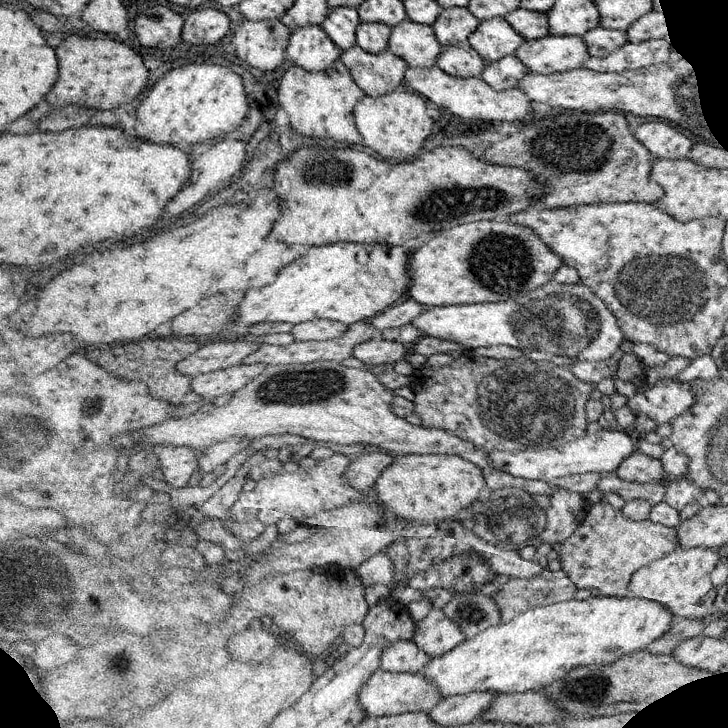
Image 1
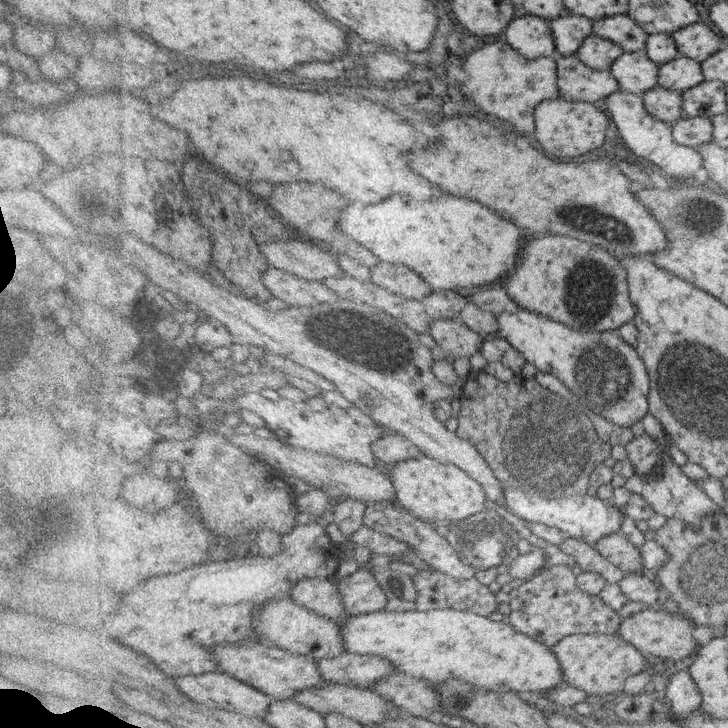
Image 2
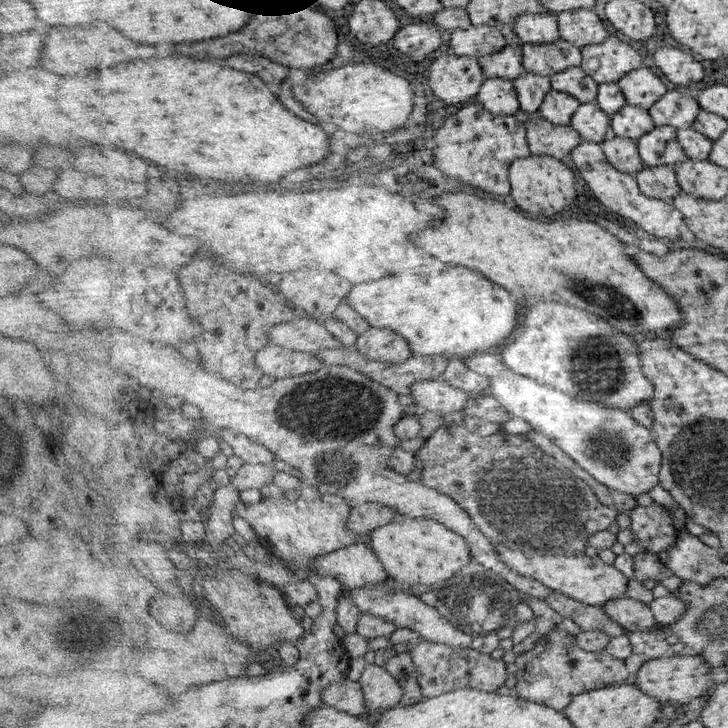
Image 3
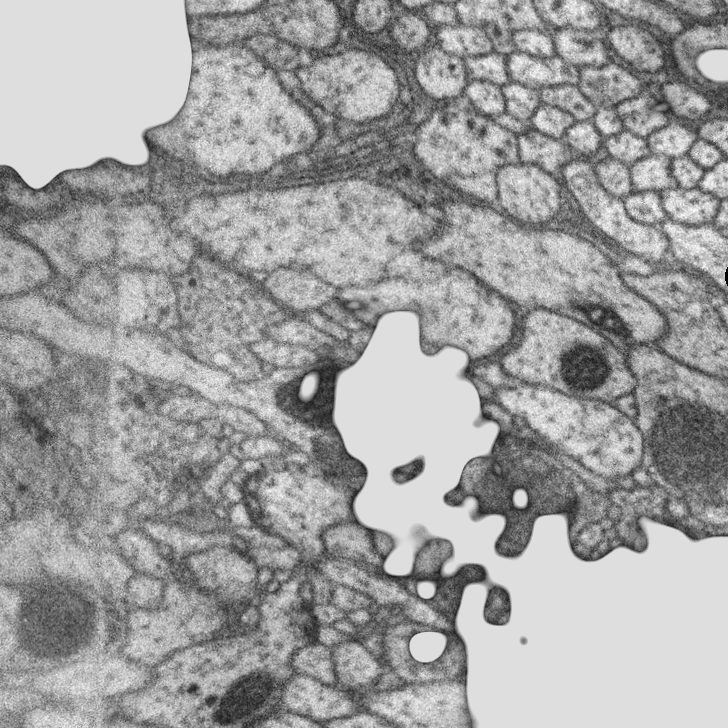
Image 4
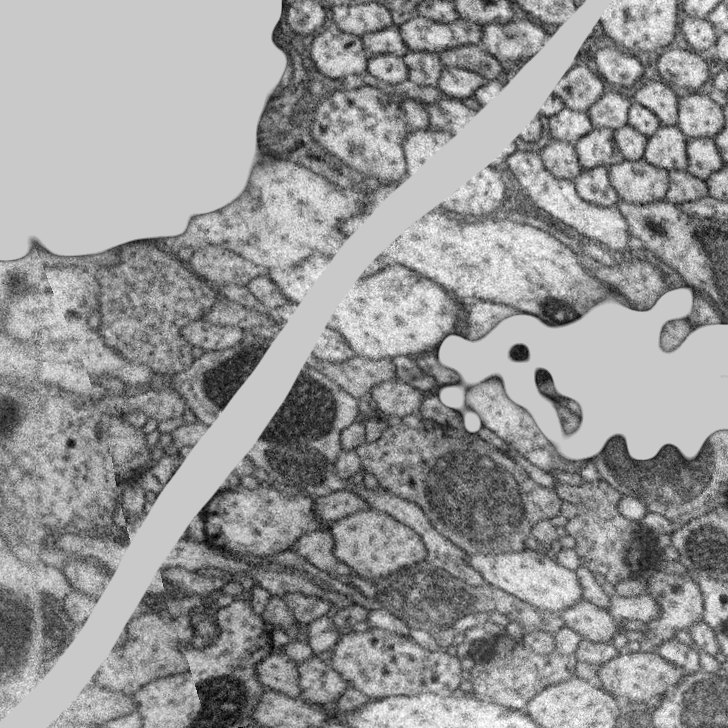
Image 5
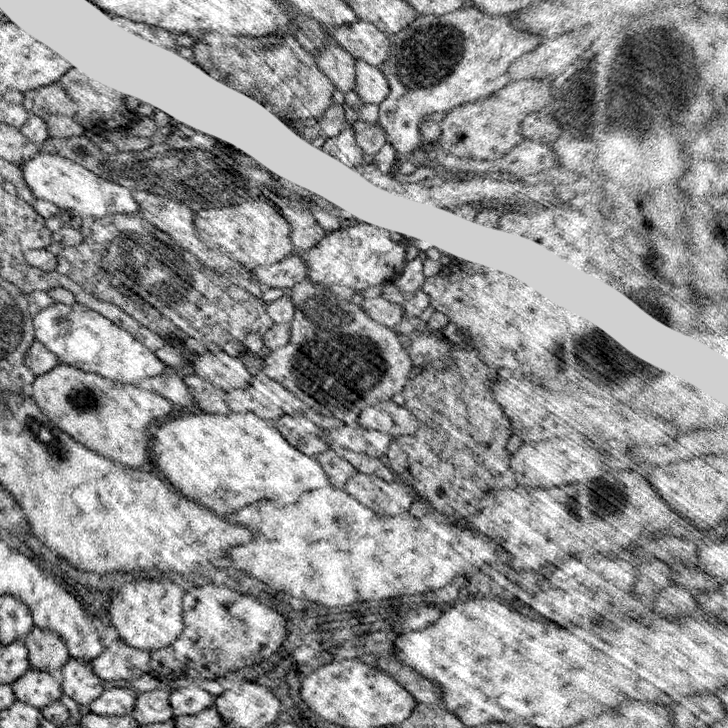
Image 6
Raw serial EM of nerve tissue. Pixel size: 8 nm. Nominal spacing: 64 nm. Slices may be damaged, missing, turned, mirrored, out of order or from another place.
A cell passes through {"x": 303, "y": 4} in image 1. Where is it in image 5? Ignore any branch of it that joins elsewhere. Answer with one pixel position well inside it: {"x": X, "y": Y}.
{"x": 390, "y": 42}

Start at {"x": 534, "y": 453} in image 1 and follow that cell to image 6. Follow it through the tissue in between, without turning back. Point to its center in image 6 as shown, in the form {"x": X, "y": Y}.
{"x": 65, "y": 184}

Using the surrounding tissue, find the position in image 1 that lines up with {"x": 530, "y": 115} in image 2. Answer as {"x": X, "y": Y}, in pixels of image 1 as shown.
{"x": 353, "y": 127}

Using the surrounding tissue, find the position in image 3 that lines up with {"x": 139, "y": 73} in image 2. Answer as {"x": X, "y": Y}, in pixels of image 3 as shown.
{"x": 126, "y": 185}

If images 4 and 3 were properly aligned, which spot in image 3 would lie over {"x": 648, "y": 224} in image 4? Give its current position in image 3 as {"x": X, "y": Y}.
{"x": 664, "y": 203}

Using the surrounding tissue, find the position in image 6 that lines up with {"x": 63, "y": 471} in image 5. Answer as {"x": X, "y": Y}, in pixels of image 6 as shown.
{"x": 533, "y": 298}

